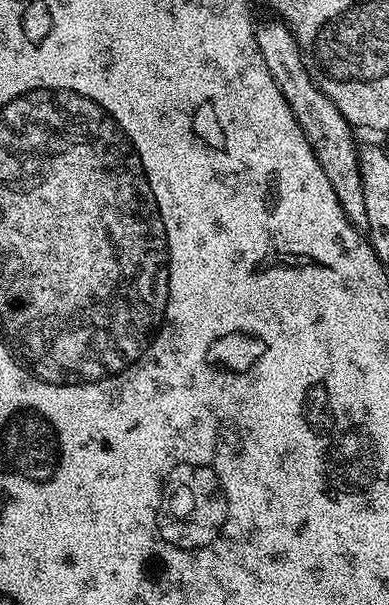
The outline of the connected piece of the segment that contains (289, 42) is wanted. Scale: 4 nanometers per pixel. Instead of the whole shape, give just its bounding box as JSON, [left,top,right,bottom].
[256,19,367,230]

